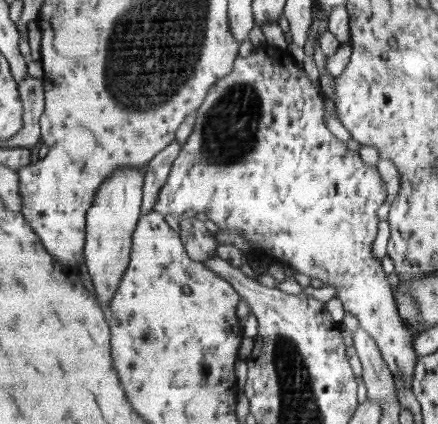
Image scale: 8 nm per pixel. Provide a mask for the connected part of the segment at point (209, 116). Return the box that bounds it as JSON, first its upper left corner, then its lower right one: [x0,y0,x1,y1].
[154,44,418,382]

